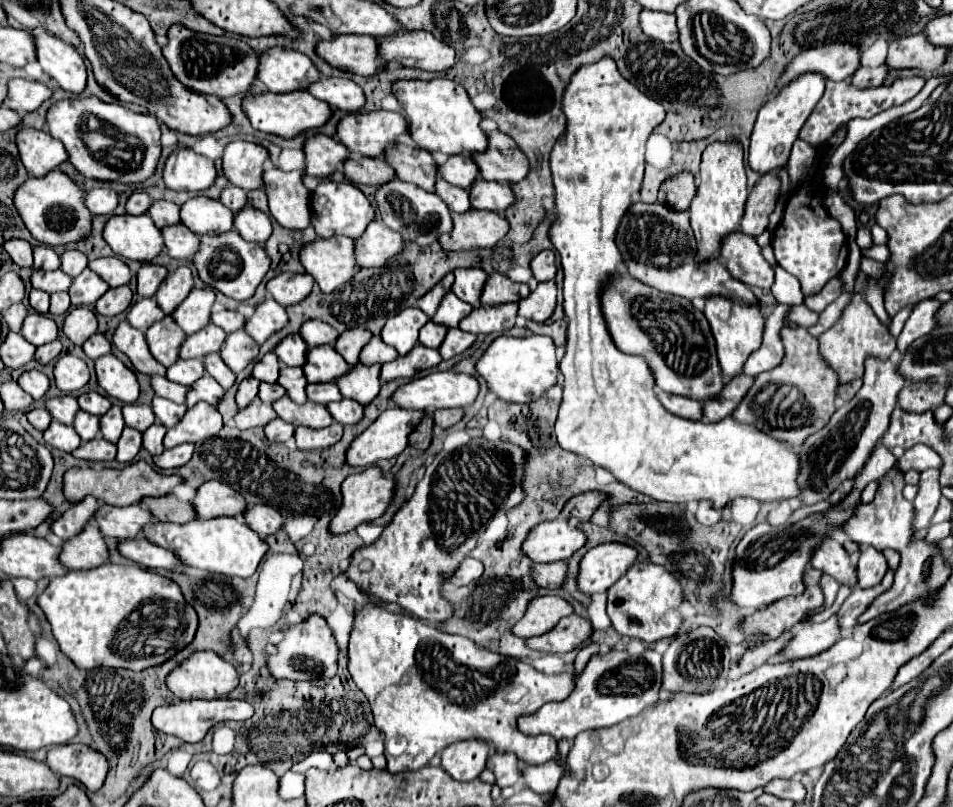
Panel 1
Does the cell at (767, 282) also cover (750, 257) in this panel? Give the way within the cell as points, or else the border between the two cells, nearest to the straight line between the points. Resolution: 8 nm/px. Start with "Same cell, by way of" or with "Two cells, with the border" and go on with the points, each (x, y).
Same cell, by way of (770, 279)

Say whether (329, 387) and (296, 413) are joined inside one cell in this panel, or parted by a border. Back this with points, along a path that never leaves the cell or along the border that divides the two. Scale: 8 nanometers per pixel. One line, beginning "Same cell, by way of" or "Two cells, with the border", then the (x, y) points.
Two cells, with the border (308, 399), (311, 402), (326, 405)

